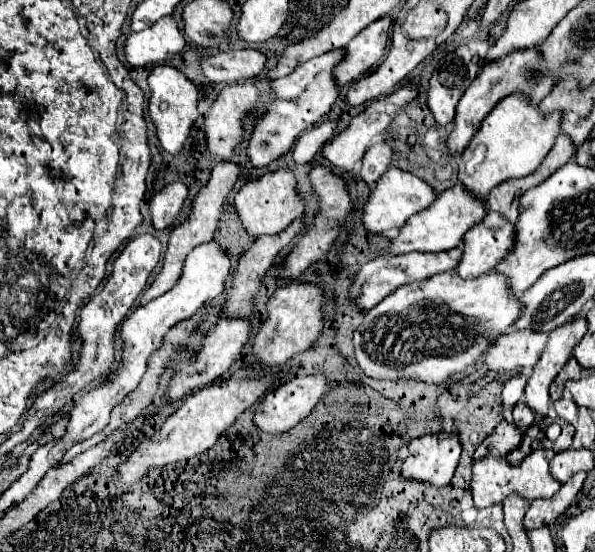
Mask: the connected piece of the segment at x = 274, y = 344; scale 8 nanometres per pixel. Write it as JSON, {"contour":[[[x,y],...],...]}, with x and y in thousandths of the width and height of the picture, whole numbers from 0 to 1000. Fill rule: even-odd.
{"contour":[[[491,507],[487,514],[471,518],[450,543],[450,576],[444,580],[444,591],[427,616],[427,641],[437,649],[437,656],[450,663],[467,663],[487,652],[494,641],[521,634],[548,594],[541,554],[545,525],[531,514]]]}

